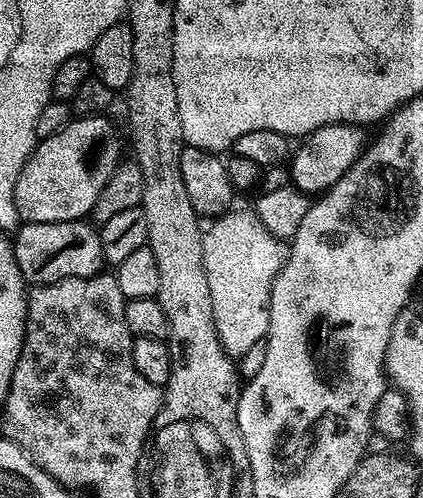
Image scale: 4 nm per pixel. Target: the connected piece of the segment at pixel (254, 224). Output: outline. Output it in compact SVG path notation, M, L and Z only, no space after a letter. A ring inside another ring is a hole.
M237 209L214 219L213 226L204 231L201 240L215 328L224 350L234 360L268 335L270 289L287 253L286 245L266 230L254 211Z

